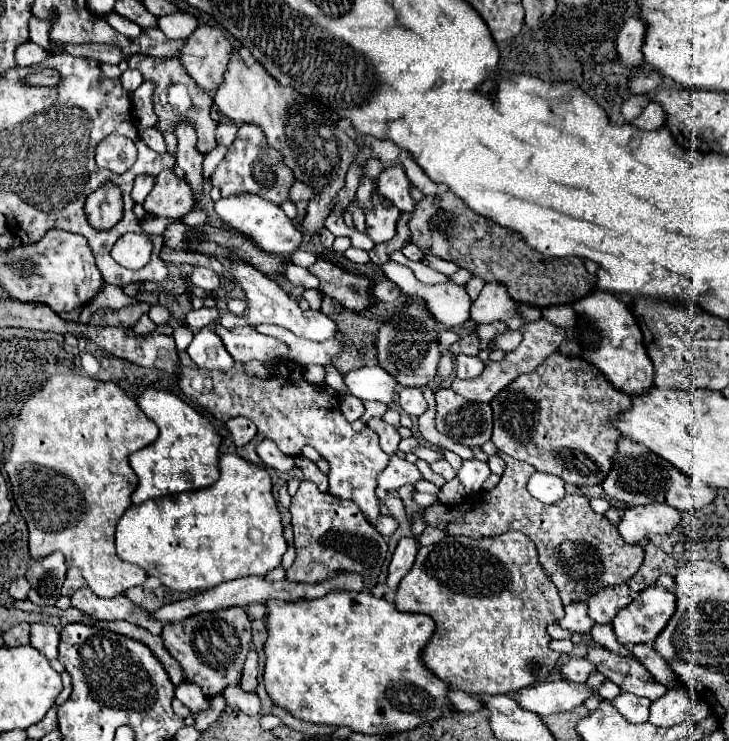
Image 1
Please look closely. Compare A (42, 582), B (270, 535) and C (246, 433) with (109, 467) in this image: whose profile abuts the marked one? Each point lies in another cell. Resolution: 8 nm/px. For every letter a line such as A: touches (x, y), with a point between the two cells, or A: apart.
A: touches (51, 553)
B: touches (115, 546)
C: apart

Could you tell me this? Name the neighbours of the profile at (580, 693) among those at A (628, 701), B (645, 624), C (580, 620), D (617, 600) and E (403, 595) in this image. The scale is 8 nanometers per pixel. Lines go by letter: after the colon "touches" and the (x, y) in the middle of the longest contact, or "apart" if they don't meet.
A: apart
B: apart
C: apart
D: apart
E: touches (531, 685)

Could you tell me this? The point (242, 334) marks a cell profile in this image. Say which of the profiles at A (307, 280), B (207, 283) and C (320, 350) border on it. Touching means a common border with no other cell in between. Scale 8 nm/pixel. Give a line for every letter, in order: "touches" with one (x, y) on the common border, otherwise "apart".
A: apart
B: apart
C: touches (276, 337)

